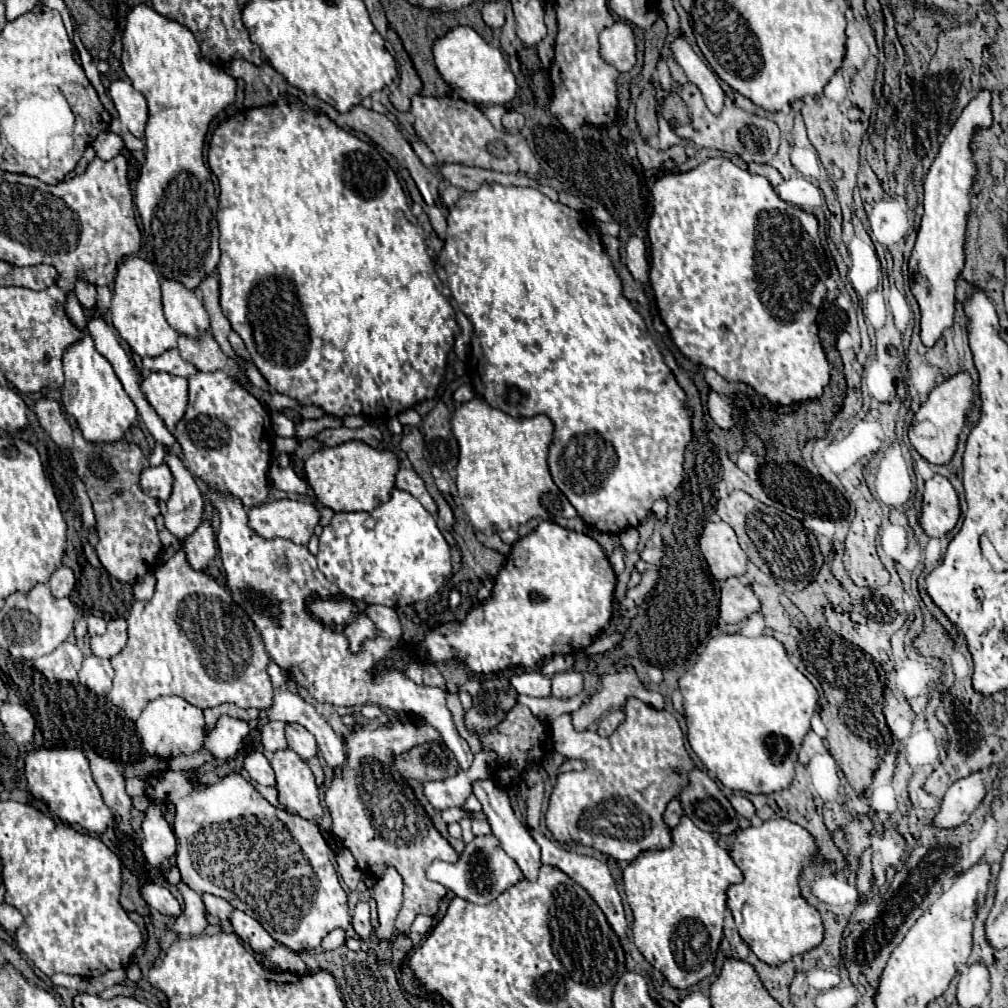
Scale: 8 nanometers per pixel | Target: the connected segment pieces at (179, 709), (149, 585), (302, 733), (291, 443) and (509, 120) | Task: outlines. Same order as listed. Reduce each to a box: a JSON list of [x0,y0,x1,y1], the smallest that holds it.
[[136,696,204,758],[134,572,156,600],[284,724,318,760],[272,437,299,463],[502,110,524,132]]

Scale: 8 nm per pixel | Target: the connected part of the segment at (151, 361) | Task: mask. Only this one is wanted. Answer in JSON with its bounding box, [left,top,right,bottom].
[142,350,198,376]

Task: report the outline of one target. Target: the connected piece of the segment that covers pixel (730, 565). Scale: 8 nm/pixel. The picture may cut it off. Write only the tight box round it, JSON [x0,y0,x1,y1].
[700,522,748,580]

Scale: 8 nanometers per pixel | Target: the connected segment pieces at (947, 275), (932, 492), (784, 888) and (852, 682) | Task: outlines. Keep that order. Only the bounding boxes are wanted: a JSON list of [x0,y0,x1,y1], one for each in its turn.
[[908,90,992,348],[918,474,960,538],[726,818,822,966],[790,608,892,794]]

